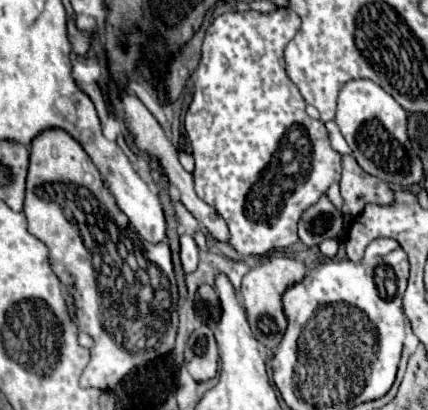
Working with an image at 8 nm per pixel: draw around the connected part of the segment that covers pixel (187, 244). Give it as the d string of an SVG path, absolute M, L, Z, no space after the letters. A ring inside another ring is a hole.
M180 236L180 258L182 258L182 268L186 274L194 272L198 266L198 246L192 236Z

